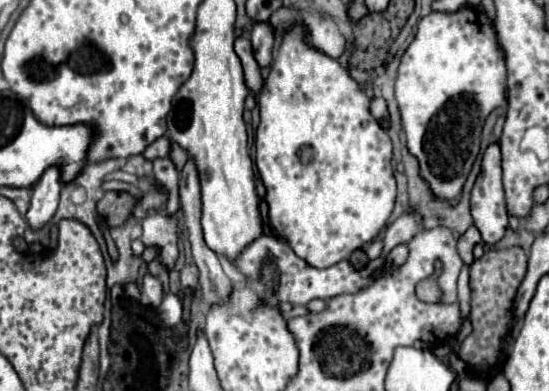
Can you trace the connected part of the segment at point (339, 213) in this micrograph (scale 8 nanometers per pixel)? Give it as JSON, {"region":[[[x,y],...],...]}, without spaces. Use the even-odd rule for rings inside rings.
{"region":[[[293,27],[275,51],[269,77],[259,95],[261,123],[255,135],[255,165],[267,189],[269,227],[275,237],[287,241],[311,267],[331,267],[377,239],[395,207],[395,175],[391,167],[393,145],[387,131],[369,113],[367,91],[337,61],[311,51],[303,39],[303,29]]]}

